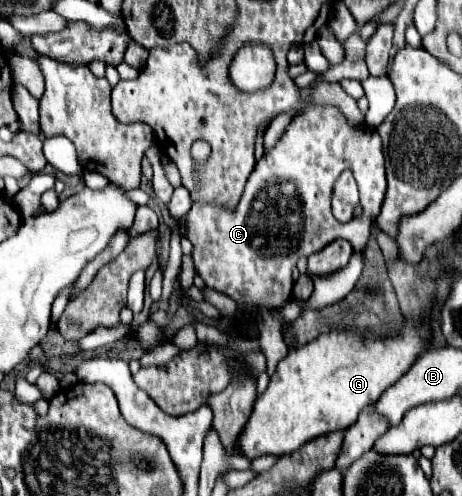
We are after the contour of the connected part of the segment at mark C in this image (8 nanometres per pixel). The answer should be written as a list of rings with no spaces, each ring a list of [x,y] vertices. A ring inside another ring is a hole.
[[[310,107],[310,111],[292,119],[286,127],[282,139],[274,149],[256,163],[244,193],[238,205],[230,211],[226,207],[214,207],[214,203],[194,203],[188,211],[188,239],[194,245],[194,269],[206,285],[214,291],[220,291],[234,301],[252,303],[258,307],[274,309],[290,299],[292,289],[292,271],[300,257],[308,257],[334,239],[346,239],[352,243],[356,253],[362,253],[370,235],[370,219],[380,213],[380,205],[386,193],[386,175],[384,175],[384,155],[382,141],[374,127],[362,125],[358,129],[350,127],[342,113],[336,107]],[[344,169],[352,169],[362,203],[362,217],[354,217],[350,223],[340,223],[332,215],[332,191],[338,175]]]

